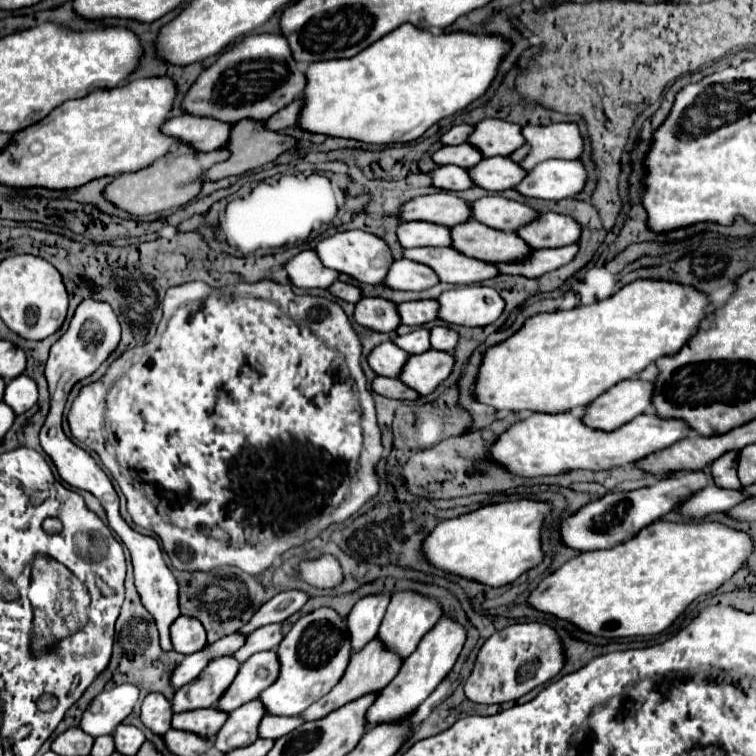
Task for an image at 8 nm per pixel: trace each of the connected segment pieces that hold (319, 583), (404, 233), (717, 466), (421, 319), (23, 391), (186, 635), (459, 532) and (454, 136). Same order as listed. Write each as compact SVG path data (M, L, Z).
M322 555L314 561L302 561L298 569L300 569L300 579L308 581L314 587L328 589L342 581L342 569L332 555Z
M408 221L398 227L398 239L404 249L410 247L444 247L452 245L450 227L424 221Z
M722 457L712 463L714 485L724 489L740 489L740 481L736 477L736 457Z
M428 299L428 301L406 301L398 305L400 317L404 325L424 325L430 321L436 321L436 311L438 311L438 303L436 299Z
M28 375L10 379L4 393L4 403L8 403L16 415L28 411L38 401L38 387Z
M180 615L176 623L172 623L170 633L172 633L174 649L184 655L195 653L208 644L205 628L194 617Z
M534 499L484 505L472 513L438 523L438 527L426 537L422 549L428 561L438 569L476 579L482 585L500 587L542 563L542 529L548 513L552 513L552 505Z
M454 125L448 133L442 135L440 141L444 145L460 145L468 141L468 135L472 135L472 125Z

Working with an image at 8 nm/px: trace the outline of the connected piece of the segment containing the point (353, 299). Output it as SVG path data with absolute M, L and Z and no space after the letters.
M336 281L332 287L330 287L332 295L338 297L338 299L344 299L344 301L350 301L350 303L358 303L364 295L360 291L360 287L356 285L350 285L350 283L342 283L342 281Z

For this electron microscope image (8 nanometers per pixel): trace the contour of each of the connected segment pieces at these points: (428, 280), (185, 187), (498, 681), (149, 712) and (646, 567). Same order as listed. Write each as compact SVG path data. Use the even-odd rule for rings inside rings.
M398 259L392 263L384 285L390 289L402 289L402 291L424 291L440 283L436 279L436 273L432 273L432 267L424 267L424 263L412 263L410 259Z
M182 143L176 149L168 151L164 157L156 159L152 165L148 165L136 173L124 173L124 175L116 177L106 187L104 193L114 205L126 209L134 217L160 213L160 211L166 211L172 207L186 205L190 199L194 199L202 191L204 171L208 171L208 167L212 167L214 163L224 161L224 159L228 159L226 147L204 153L204 151L192 149L188 143Z
M514 623L494 633L480 649L472 675L468 677L464 691L474 703L504 703L522 697L534 687L556 677L566 663L566 647L548 623Z
M150 693L142 703L142 723L158 735L164 735L170 729L172 715L172 703L160 693Z
M658 519L640 529L640 533L634 535L630 541L624 541L610 549L576 555L552 575L548 575L532 591L528 603L538 611L546 611L560 619L568 619L584 631L600 637L656 635L670 627L694 599L698 599L700 595L708 595L722 587L726 581L730 581L734 573L748 563L752 551L754 541L750 533L732 529L724 523L710 519L686 523Z

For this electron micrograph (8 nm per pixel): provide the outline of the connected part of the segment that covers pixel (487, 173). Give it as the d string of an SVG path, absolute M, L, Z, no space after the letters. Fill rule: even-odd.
M488 157L470 169L472 181L488 191L512 189L520 179L524 179L524 175L528 175L528 171L518 163L512 163L510 157Z

